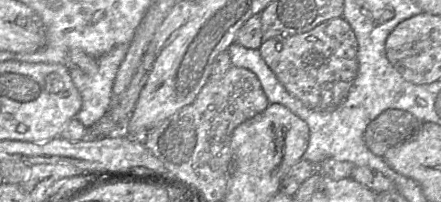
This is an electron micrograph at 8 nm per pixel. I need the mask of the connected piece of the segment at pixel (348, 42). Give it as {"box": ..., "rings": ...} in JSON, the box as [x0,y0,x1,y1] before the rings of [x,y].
{"box":[258,17,358,111],"rings":[[[342,17],[327,20],[305,33],[268,39],[258,50],[288,93],[314,111],[332,111],[340,106],[358,73],[358,42]]]}

